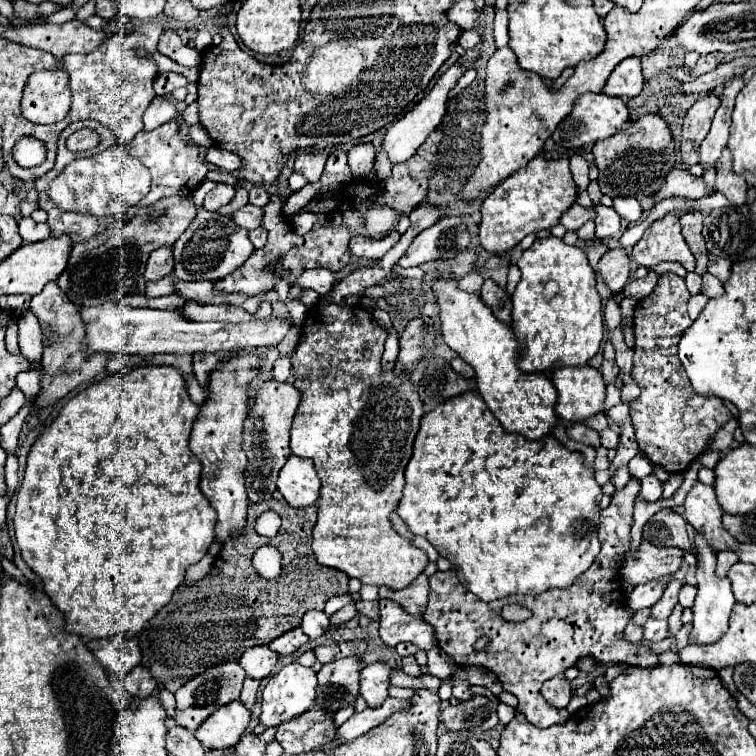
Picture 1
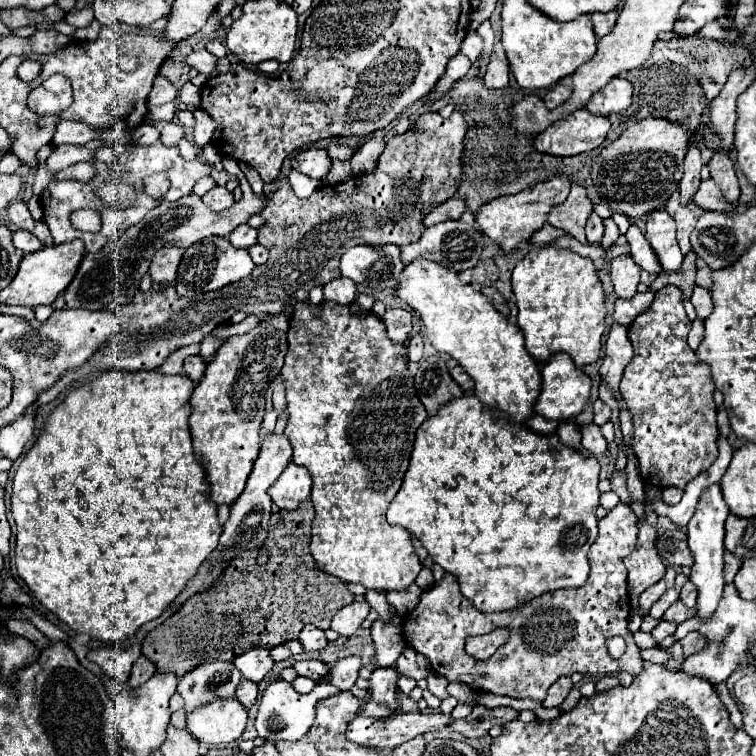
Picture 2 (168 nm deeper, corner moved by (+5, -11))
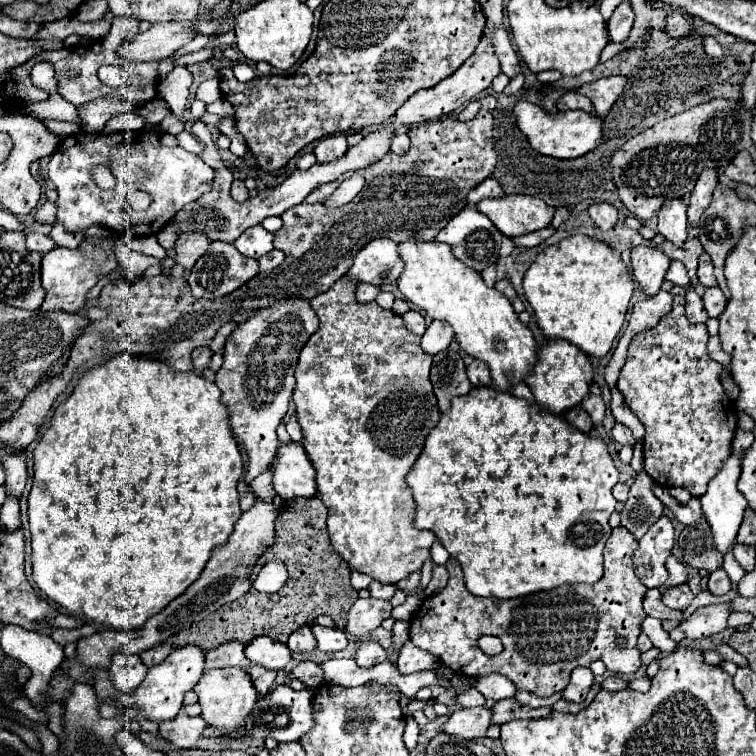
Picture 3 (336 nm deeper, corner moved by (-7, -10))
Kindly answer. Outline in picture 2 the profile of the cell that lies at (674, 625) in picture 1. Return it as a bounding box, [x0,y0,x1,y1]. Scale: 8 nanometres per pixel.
[662,601,694,623]

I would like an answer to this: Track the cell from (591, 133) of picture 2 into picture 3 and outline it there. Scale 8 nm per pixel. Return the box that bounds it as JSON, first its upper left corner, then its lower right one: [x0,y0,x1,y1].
[514,102,602,160]

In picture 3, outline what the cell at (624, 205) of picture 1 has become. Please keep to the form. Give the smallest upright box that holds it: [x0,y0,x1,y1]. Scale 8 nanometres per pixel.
[666,260,690,290]

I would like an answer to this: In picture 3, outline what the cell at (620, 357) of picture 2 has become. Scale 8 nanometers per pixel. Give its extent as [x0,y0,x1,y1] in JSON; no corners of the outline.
[612,390,644,442]

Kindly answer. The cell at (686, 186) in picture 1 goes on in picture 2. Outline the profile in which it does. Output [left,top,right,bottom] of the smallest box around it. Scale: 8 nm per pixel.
[692,179,736,211]

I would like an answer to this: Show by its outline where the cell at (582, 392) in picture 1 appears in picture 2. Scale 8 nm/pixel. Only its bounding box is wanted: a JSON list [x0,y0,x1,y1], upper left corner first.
[534,353,592,421]

